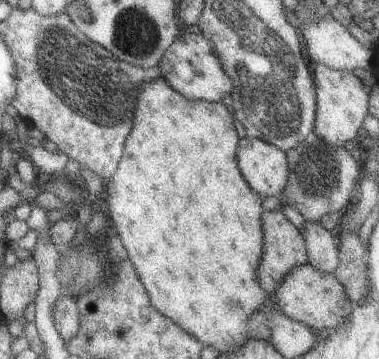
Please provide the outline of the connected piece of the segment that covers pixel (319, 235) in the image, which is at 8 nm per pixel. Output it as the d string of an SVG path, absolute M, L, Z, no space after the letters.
M304 220L301 236L307 249L307 262L322 273L331 274L339 264L337 237L318 222Z

